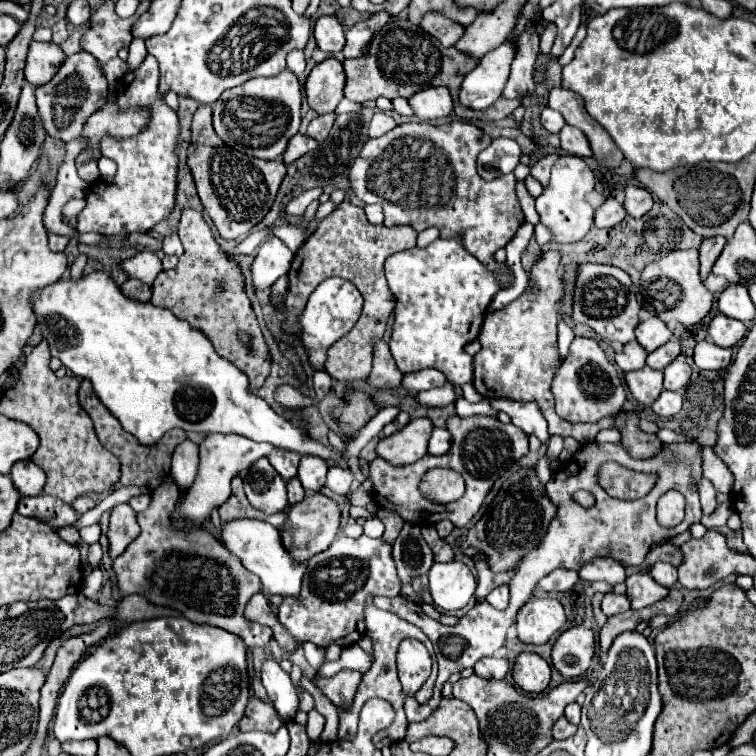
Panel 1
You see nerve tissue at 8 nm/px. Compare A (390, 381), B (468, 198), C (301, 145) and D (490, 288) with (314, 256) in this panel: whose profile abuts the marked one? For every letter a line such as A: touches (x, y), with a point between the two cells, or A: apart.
A: touches (372, 356)
B: touches (401, 224)
C: apart
D: touches (386, 278)

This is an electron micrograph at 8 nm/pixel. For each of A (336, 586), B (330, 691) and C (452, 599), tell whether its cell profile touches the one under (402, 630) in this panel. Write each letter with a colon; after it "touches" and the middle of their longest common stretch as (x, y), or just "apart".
A: touches (364, 614)
B: touches (355, 692)
C: apart

